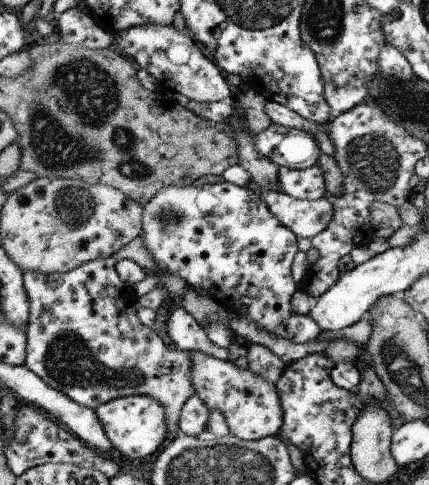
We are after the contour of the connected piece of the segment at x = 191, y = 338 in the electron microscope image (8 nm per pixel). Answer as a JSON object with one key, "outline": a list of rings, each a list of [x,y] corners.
{"outline":[[[180,304],[172,311],[167,321],[167,331],[177,349],[191,352],[201,352],[215,359],[227,360],[229,351],[215,345],[205,333],[197,320]]]}

